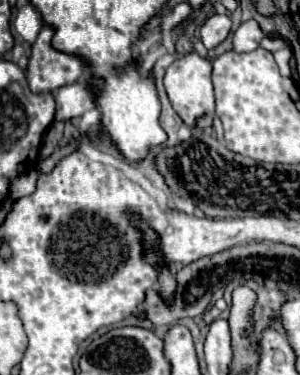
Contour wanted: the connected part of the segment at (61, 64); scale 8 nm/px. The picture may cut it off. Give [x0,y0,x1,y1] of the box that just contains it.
[26,25,86,93]

